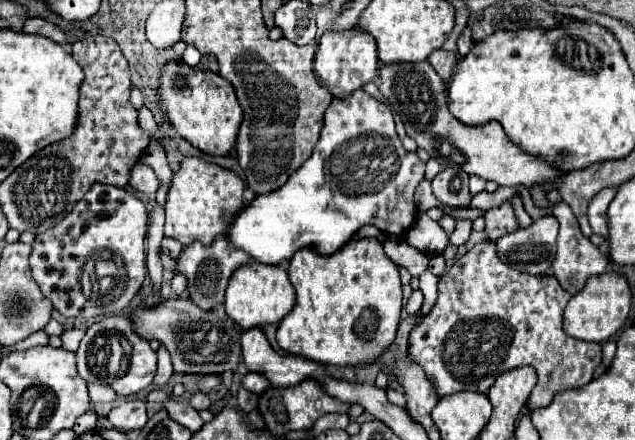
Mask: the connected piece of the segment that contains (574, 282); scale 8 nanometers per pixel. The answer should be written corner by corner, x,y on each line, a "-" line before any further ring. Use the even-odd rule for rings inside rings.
559,202
554,206
551,206
550,212
557,216
559,224
561,224
561,230
559,230
559,238
557,238
557,256
553,260
553,272
555,272
555,278
559,280
559,284
569,292
569,294
575,294
575,292
581,292
583,290
583,284
587,282
589,276
593,274
601,274
607,270
607,264
609,264
609,258
599,250
595,248
589,238
585,238
579,230
579,224
577,224
577,218
575,214
571,212
571,208
565,204
565,202

